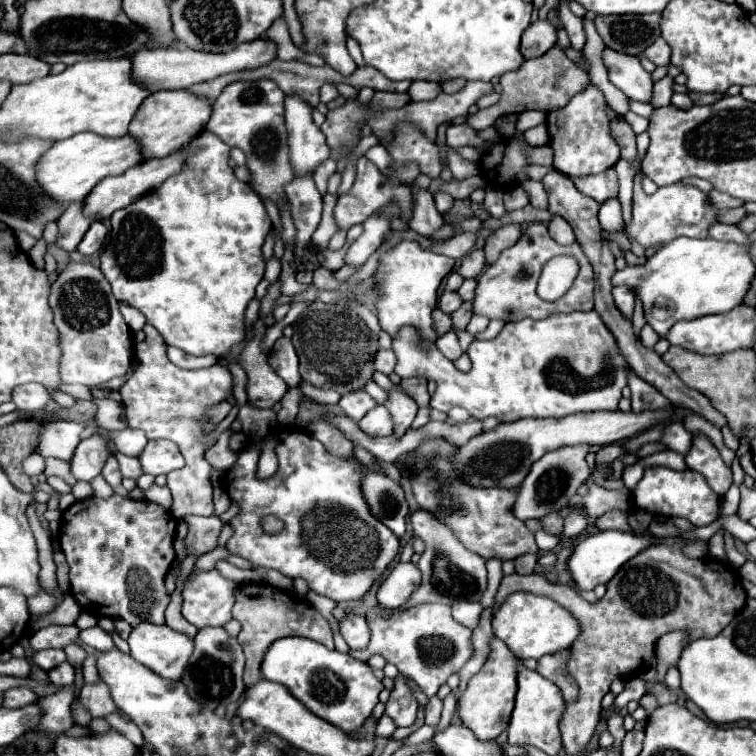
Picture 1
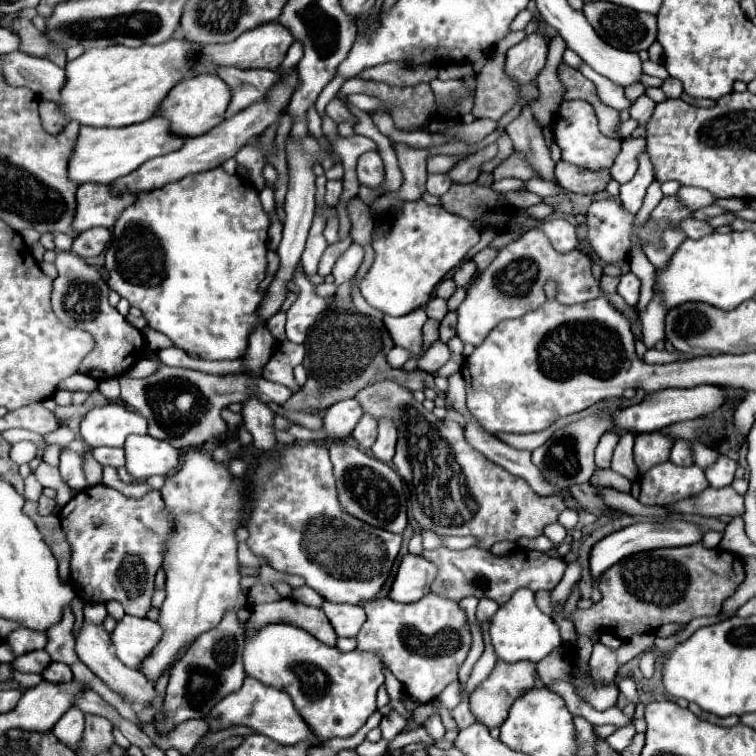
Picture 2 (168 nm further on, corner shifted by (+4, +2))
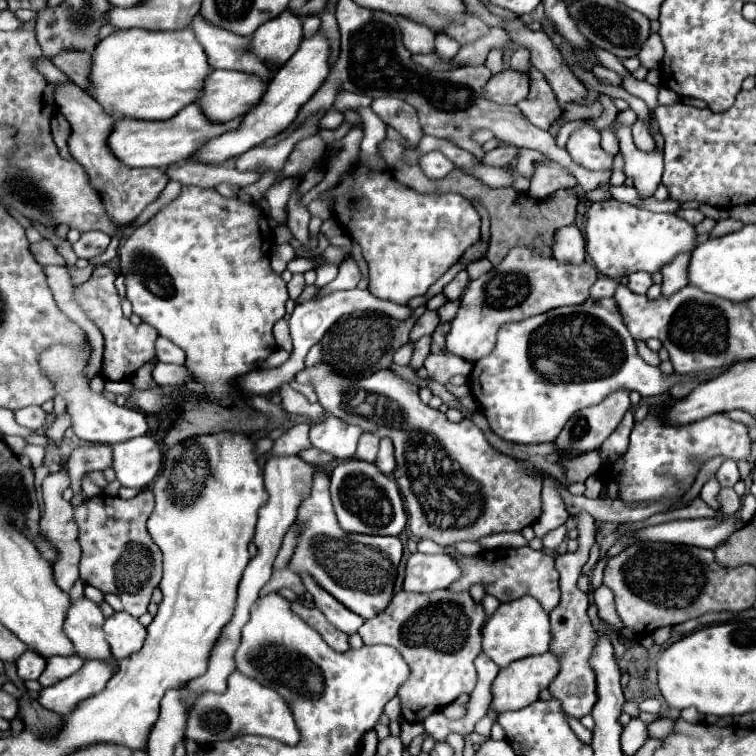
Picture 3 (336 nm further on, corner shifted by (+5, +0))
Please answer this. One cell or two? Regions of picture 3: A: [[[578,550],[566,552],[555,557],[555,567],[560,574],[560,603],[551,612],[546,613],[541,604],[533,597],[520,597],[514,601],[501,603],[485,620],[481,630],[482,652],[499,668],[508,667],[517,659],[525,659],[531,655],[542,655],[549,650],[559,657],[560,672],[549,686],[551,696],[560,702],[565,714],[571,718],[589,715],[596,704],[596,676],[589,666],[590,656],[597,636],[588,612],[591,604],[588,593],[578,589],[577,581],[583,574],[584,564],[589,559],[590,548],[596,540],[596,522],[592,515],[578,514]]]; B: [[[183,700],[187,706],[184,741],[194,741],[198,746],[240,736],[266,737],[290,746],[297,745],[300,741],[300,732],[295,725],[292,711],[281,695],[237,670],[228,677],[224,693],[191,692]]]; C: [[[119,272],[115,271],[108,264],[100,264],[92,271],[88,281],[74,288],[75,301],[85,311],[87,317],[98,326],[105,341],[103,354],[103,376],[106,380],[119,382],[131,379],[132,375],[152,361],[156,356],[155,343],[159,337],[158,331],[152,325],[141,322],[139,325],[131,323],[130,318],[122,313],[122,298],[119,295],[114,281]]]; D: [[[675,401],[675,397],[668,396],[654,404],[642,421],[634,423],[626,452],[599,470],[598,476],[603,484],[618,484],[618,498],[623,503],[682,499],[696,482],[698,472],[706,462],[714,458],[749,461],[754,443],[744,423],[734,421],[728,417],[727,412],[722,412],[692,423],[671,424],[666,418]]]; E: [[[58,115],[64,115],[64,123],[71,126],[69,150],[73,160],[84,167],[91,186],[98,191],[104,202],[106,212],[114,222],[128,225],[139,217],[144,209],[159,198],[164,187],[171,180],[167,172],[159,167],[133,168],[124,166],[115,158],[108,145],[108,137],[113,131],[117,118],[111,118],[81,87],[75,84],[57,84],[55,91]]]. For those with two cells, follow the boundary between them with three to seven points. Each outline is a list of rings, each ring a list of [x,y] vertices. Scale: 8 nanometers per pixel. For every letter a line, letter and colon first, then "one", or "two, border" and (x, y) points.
A: two, border (549, 613), (550, 631), (549, 649)
B: one
C: one
D: one
E: one

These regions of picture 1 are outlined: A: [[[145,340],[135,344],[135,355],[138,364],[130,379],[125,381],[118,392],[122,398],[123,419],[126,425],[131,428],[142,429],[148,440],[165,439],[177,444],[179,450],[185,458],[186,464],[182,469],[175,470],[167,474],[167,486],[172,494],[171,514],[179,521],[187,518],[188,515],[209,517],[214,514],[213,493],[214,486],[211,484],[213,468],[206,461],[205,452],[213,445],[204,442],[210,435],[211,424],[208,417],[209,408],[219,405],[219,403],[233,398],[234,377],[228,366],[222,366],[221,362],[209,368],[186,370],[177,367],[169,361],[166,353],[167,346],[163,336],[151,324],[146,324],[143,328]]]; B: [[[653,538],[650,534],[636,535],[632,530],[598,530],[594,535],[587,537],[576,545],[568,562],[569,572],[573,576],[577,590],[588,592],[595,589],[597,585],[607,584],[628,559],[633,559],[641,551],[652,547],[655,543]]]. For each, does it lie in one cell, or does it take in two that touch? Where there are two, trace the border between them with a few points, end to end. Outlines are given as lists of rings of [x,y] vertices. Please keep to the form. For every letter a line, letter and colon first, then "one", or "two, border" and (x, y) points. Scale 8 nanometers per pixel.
A: one
B: one

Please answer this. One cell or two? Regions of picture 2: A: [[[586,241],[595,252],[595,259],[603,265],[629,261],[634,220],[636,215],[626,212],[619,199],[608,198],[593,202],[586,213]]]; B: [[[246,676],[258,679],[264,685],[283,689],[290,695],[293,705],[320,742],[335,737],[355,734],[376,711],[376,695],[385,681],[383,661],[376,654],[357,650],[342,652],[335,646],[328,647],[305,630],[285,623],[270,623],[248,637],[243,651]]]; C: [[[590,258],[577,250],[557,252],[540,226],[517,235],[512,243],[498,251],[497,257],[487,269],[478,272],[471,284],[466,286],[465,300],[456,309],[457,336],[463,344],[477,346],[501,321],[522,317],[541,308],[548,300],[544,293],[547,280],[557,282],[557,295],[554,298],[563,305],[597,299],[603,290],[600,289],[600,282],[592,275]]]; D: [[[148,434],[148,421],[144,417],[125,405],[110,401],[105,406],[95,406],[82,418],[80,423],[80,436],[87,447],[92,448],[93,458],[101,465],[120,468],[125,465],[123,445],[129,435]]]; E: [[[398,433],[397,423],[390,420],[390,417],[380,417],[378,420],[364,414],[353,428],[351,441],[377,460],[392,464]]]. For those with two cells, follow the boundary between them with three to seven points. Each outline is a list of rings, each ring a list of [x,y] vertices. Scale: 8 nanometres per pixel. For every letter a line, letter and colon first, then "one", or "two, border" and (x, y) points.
A: one
B: one
C: one
D: two, border (92, 448), (99, 445), (121, 448)
E: two, border (378, 420), (377, 435), (370, 446), (370, 452)

